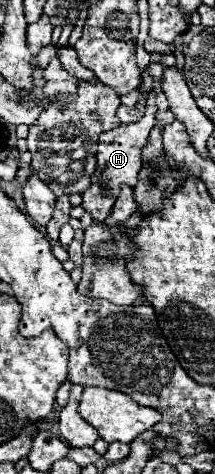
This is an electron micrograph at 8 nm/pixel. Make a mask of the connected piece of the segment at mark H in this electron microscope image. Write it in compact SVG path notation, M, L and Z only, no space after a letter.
M154 91L148 95L146 99L146 111L144 117L136 123L128 123L128 125L120 125L112 131L106 131L100 135L100 143L98 143L98 169L92 175L92 185L84 191L82 195L82 207L92 215L94 221L102 223L106 221L106 217L110 215L110 209L120 193L120 183L128 183L128 185L136 185L138 181L138 171L142 167L142 159L140 159L140 149L146 145L148 141L148 133L154 127L154 115L156 115L158 107L154 105Z

